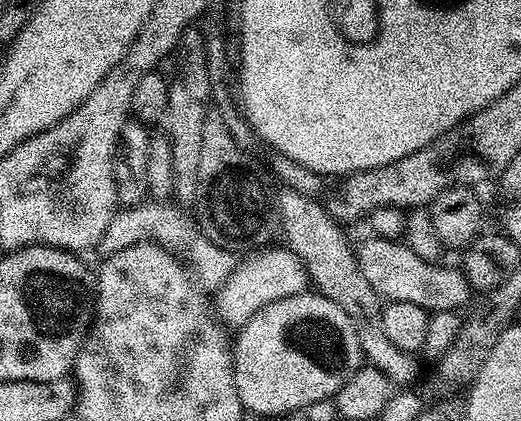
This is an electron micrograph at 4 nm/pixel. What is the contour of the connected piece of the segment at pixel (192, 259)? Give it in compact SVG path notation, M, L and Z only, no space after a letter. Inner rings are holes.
M151 198L136 204L134 208L121 207L100 239L99 251L102 250L102 256L107 258L129 246L152 241L184 263L197 289L205 294L215 293L236 268L237 257L235 253L216 246L206 238L195 217L190 214L187 217L183 212L181 207L173 203Z

